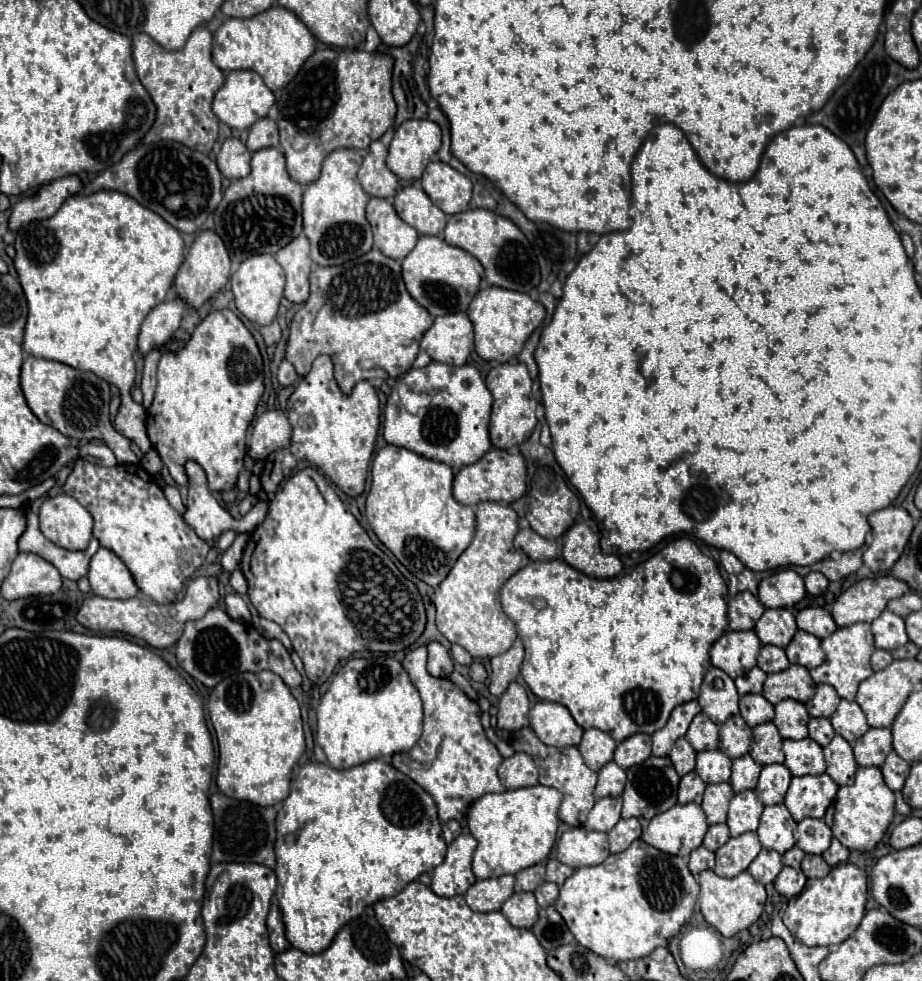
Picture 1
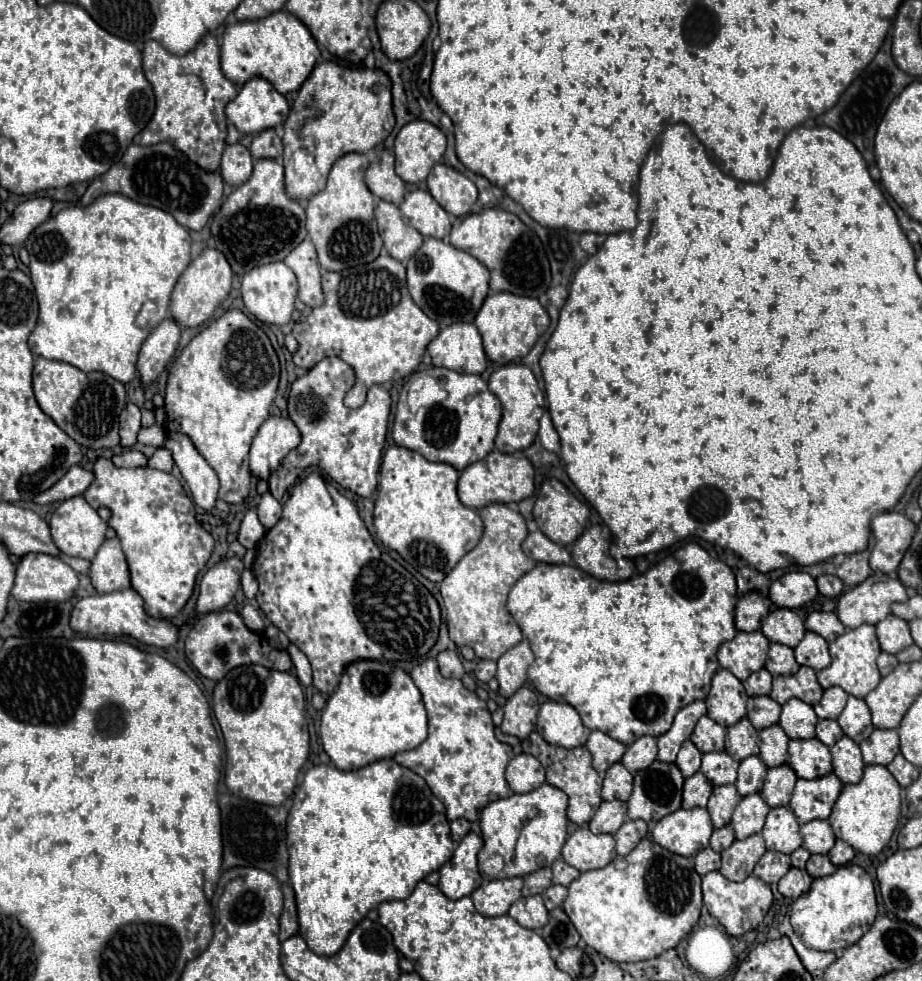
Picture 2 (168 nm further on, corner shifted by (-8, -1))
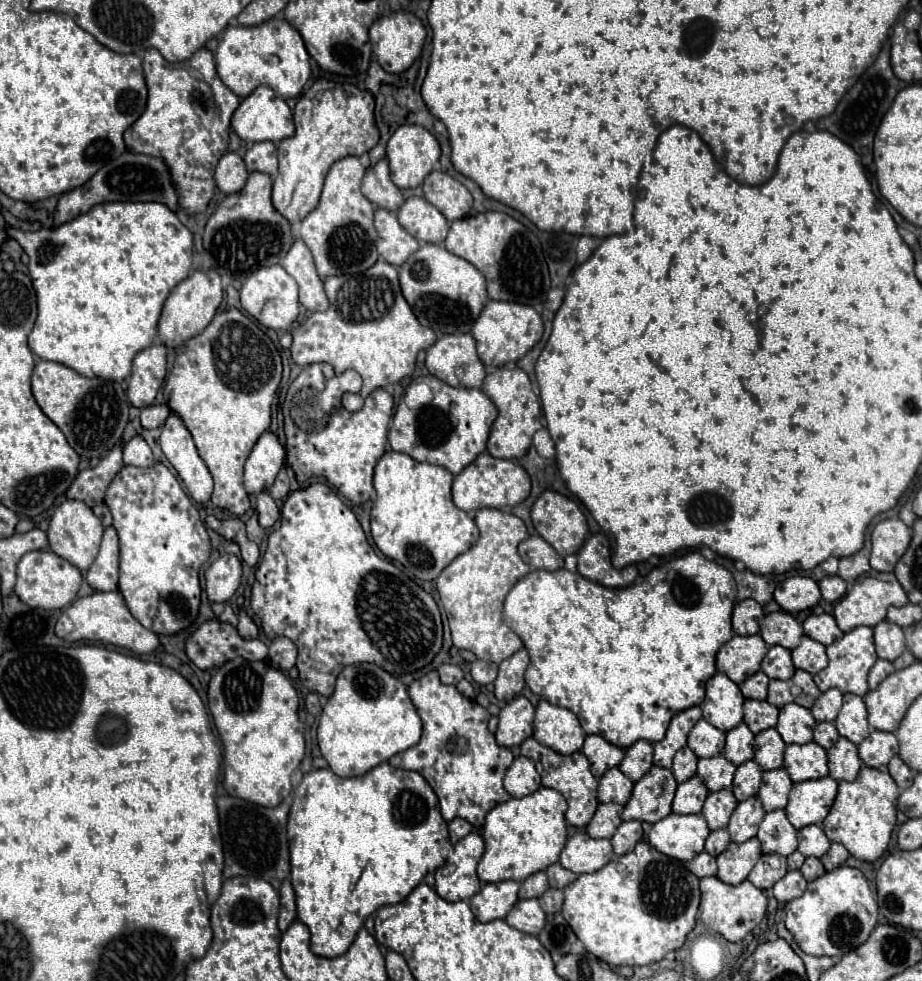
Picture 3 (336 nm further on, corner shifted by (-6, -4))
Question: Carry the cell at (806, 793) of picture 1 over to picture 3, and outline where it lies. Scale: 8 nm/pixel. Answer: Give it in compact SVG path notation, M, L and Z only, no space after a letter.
M821 777L813 781L795 783L785 807L787 819L795 829L803 829L813 823L821 823L837 795L837 781L833 777Z

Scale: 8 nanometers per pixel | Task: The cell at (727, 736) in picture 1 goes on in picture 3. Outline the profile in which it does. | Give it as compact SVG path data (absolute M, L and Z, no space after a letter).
M745 723L737 725L735 729L727 731L723 757L729 759L733 765L741 765L741 763L753 759L753 739L755 739L755 735L749 731L749 727Z

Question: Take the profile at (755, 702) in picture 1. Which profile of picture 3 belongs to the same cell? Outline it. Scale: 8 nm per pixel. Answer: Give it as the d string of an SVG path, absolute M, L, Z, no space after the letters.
M747 699L743 707L745 707L745 725L753 733L761 733L761 731L777 725L779 709L775 705L771 705L769 701L753 701L753 699Z

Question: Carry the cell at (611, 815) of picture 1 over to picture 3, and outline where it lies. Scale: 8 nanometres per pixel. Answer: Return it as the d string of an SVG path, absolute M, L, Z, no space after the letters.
M607 803L607 805L599 805L593 819L589 821L587 825L587 833L593 837L593 839L599 839L599 837L611 837L615 833L615 829L621 825L621 805L617 803Z

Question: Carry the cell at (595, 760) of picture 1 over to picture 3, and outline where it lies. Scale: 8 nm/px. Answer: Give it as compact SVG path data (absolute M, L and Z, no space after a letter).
M587 735L583 743L583 753L591 763L593 775L599 779L607 769L617 767L625 757L625 751L615 747L613 743L605 741L601 735Z

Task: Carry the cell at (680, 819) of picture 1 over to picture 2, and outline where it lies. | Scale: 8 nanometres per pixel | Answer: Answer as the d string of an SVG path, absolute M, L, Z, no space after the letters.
M679 808L661 818L651 836L659 846L689 858L709 846L711 832L713 824L705 808Z

